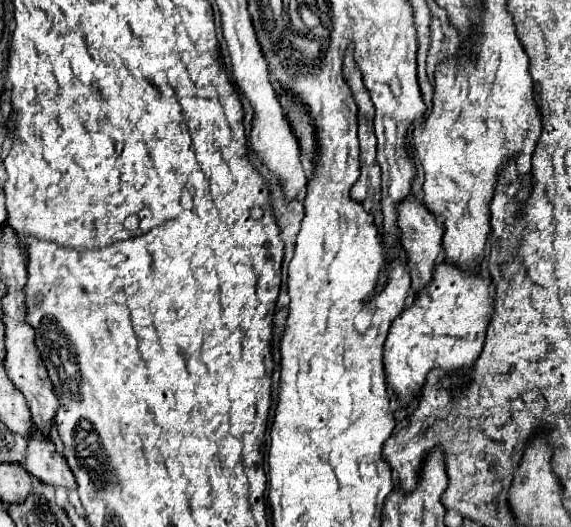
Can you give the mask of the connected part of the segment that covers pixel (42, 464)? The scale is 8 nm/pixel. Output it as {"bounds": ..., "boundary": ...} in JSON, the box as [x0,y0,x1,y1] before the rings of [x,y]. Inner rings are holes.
{"bounds":[25,428,75,488],"boundary":[[[33,428],[33,432],[29,432],[29,440],[27,440],[25,468],[29,474],[33,474],[35,478],[39,478],[47,484],[75,488],[73,472],[69,470],[67,460],[59,454],[55,436],[53,436],[53,440],[41,440],[41,436],[37,436],[35,428]]]}

